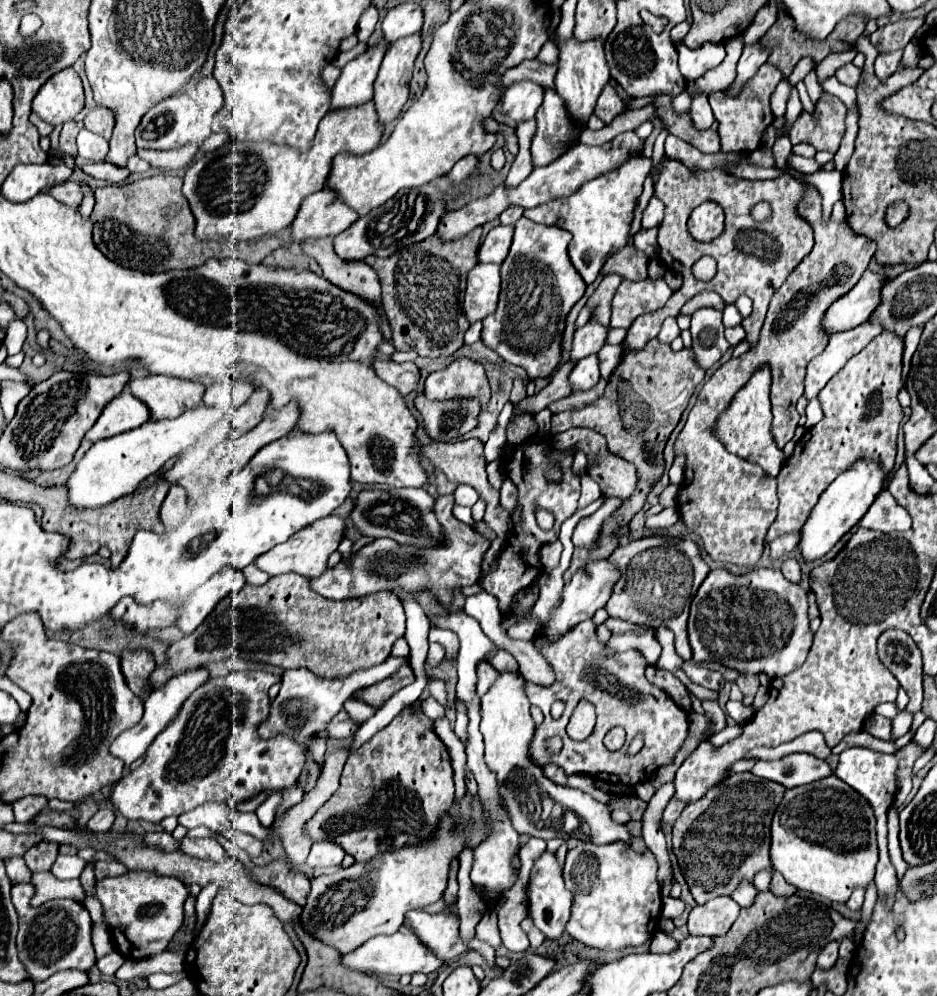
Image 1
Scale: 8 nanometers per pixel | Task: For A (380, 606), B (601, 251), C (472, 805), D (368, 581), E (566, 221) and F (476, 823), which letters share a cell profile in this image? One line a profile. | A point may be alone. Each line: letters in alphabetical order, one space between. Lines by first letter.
A
B E
C F
D

